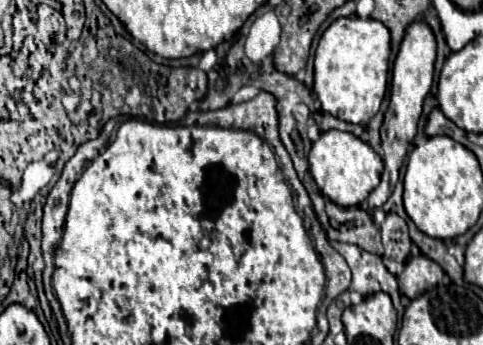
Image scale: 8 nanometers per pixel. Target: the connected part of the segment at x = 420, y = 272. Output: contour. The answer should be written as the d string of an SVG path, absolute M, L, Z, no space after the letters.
M415 256L407 260L405 270L397 280L401 294L405 294L407 298L417 298L419 294L435 288L441 278L443 270L433 260L429 260L427 256Z

